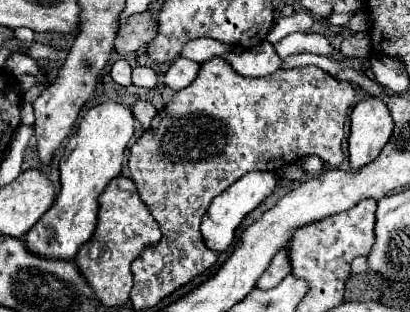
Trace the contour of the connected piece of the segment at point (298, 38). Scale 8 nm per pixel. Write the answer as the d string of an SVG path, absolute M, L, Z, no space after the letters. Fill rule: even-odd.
M291 33L283 37L279 43L275 43L275 51L281 57L291 57L297 53L317 53L331 57L335 53L333 45L323 35L317 33Z

